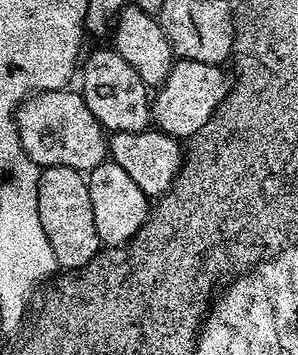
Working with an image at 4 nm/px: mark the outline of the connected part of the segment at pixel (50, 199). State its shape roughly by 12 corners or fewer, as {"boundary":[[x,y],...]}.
{"boundary":[[46,166],[37,215],[53,259],[78,271],[101,252],[84,174]]}

